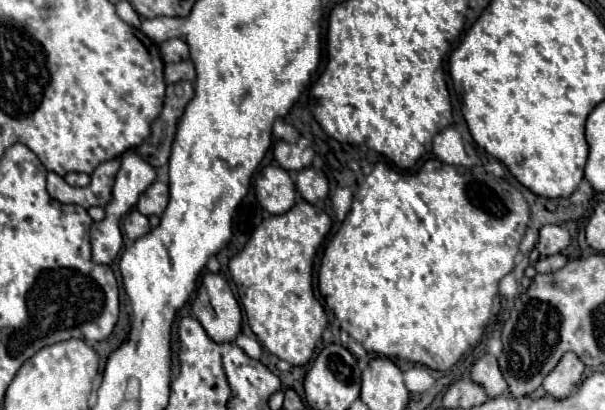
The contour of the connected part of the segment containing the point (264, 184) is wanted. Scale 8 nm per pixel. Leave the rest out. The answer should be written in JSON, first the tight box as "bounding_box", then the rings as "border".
{"bounding_box":[255,165,295,215],"border":[[[275,165],[261,169],[255,181],[255,193],[261,207],[273,215],[289,211],[295,203],[295,183],[285,169]]]}

